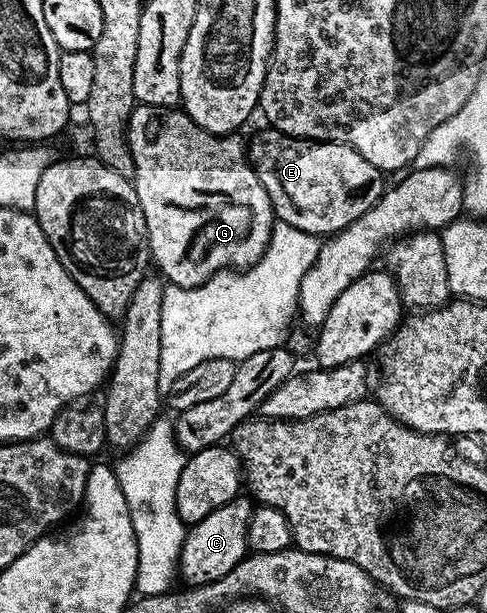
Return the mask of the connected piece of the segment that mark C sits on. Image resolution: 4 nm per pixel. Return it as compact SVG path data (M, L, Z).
M238 495L223 507L211 511L211 515L204 517L186 532L179 562L179 577L185 580L186 586L206 585L215 579L223 579L231 567L247 556L247 527L254 508L254 502L248 496Z

